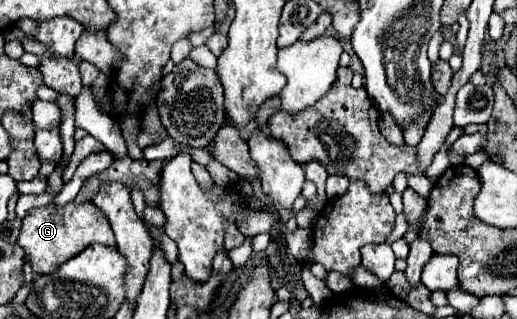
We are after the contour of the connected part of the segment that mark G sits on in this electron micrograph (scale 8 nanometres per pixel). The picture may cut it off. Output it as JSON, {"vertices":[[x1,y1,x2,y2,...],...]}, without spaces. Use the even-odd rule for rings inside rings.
{"vertices":[[66,204,66,206,44,206,30,210,22,220,22,232,18,236,18,244,24,248,26,258,36,274,52,274,64,260,80,254,90,244,100,242,106,246,116,246,114,232,110,228,108,218,102,214,98,206,88,204]]}

